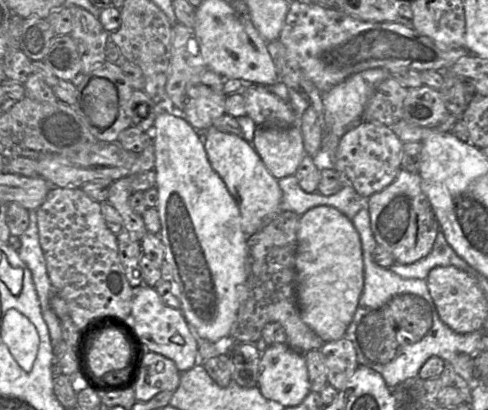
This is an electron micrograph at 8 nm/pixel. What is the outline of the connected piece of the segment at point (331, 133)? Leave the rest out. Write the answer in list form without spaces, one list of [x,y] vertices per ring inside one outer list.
[[[383,68],[367,69],[347,77],[331,89],[322,92],[323,104],[323,138],[320,151],[314,159],[319,170],[323,168],[334,169],[335,155],[340,138],[351,128],[353,121],[361,119],[361,115],[368,99],[375,91],[377,85],[391,76],[390,71]]]

